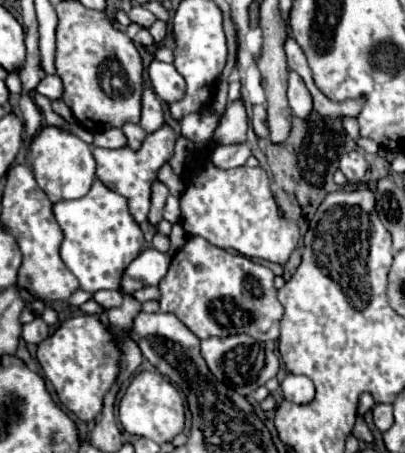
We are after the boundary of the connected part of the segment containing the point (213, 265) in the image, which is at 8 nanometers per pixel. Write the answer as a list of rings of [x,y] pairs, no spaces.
[[[189,237],[159,283],[159,307],[163,313],[177,315],[199,339],[247,333],[257,341],[277,341],[283,305],[277,301],[273,279],[269,267],[219,249],[203,237]]]

